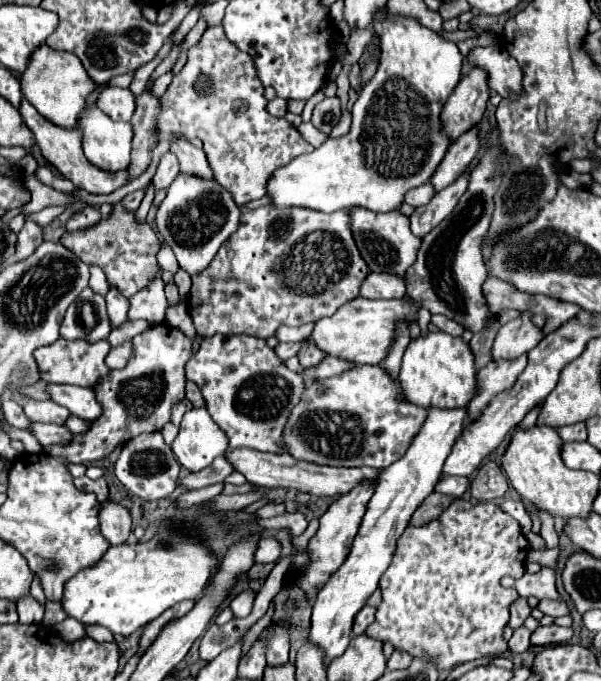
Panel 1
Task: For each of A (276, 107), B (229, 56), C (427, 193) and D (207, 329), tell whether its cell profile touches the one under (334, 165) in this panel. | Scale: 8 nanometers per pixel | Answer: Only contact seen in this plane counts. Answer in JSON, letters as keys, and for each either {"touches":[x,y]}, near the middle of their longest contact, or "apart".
{"A":"apart","B":{"touches":[284,164]},"C":{"touches":[413,187]},"D":{"touches":[308,209]}}

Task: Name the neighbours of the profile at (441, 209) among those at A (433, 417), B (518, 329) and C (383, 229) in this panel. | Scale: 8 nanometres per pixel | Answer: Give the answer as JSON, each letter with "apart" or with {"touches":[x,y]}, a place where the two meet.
{"A":"apart","B":"apart","C":{"touches":[411,231]}}

